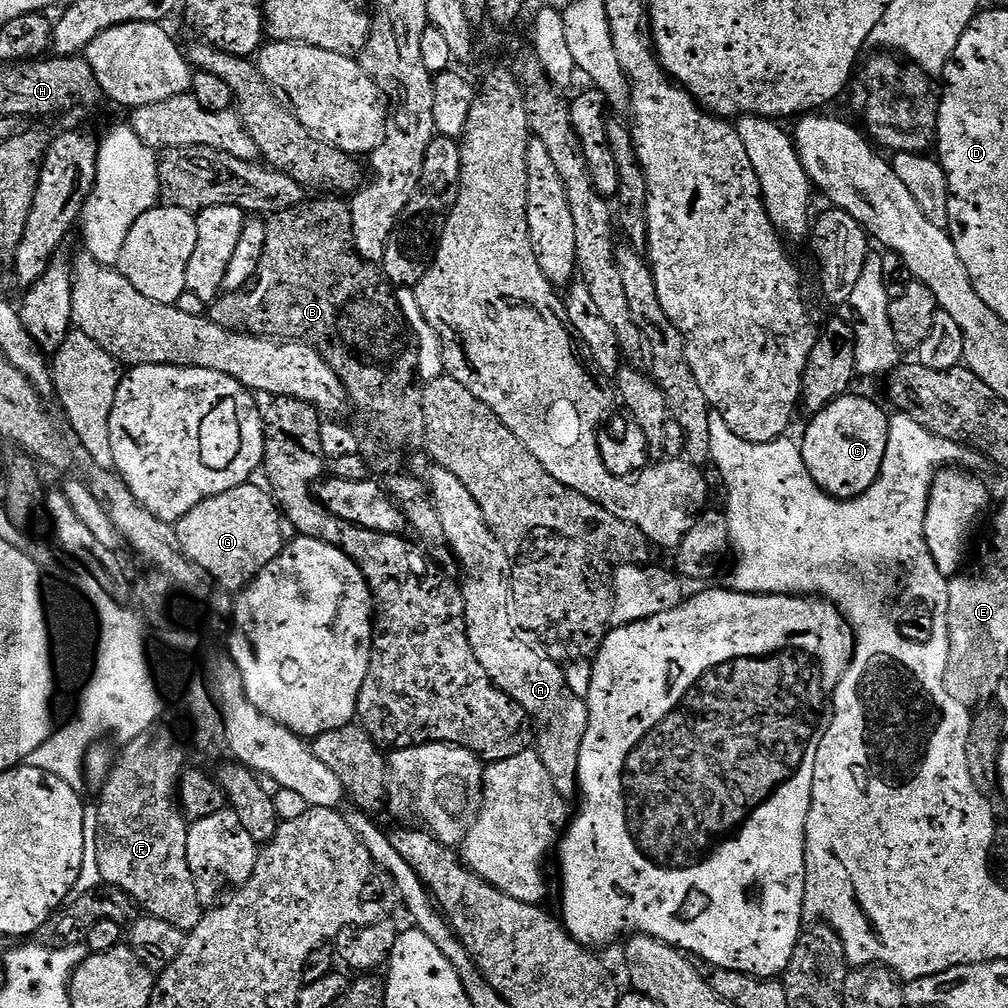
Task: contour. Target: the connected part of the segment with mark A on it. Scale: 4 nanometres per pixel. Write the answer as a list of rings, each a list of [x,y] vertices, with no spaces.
[[[457,488],[454,491],[446,491],[442,494],[444,506],[440,504],[433,505],[434,520],[433,525],[442,526],[444,536],[447,542],[452,545],[458,560],[458,594],[462,613],[464,615],[464,632],[467,634],[468,644],[471,646],[471,652],[489,680],[500,692],[506,693],[511,698],[512,703],[516,705],[519,711],[523,712],[525,717],[536,716],[542,724],[548,722],[548,732],[552,730],[550,736],[538,738],[538,734],[530,734],[534,741],[534,750],[542,762],[546,762],[546,771],[550,774],[550,779],[554,781],[554,790],[558,790],[561,798],[568,796],[575,797],[578,792],[578,781],[576,779],[576,770],[578,768],[578,754],[580,753],[580,740],[584,736],[584,730],[588,725],[588,705],[583,699],[580,700],[572,693],[572,688],[568,685],[568,680],[564,677],[565,670],[559,663],[548,660],[543,653],[536,649],[526,646],[526,644],[511,638],[511,632],[508,627],[508,611],[506,611],[507,575],[512,570],[512,556],[509,547],[501,543],[495,534],[490,530],[488,523],[485,522],[485,516],[481,508],[474,502],[473,496],[469,491],[463,488]]]

